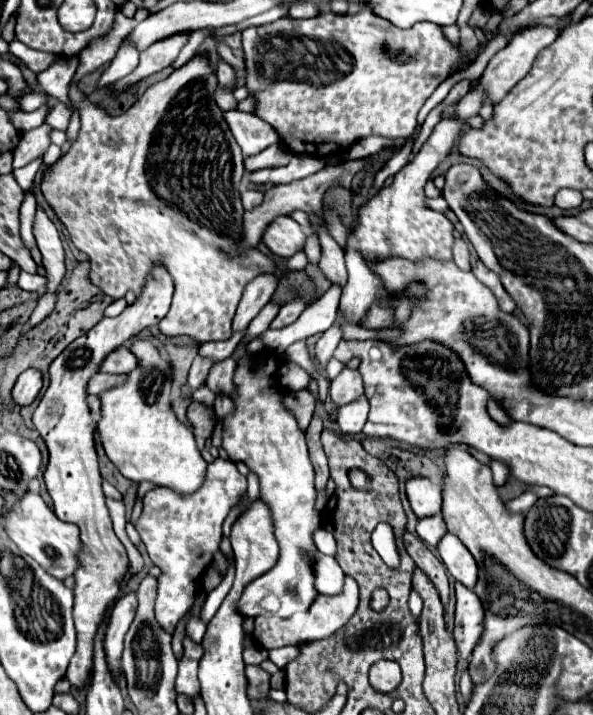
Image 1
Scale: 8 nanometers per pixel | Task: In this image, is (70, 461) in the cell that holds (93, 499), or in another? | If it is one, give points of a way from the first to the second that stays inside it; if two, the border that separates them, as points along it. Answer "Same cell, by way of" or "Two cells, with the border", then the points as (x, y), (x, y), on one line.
Same cell, by way of (83, 482)

